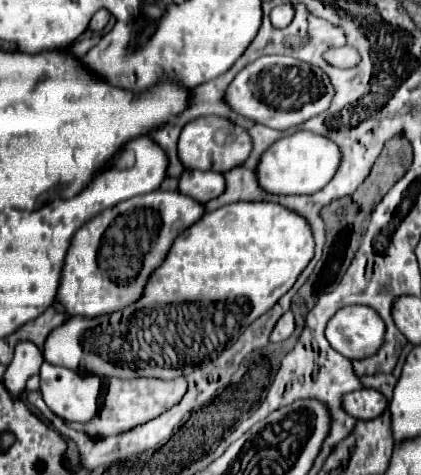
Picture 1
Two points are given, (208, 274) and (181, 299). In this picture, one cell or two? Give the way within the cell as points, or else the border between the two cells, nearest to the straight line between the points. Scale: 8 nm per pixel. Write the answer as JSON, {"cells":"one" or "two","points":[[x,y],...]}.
{"cells":"one","points":[[198,279]]}

